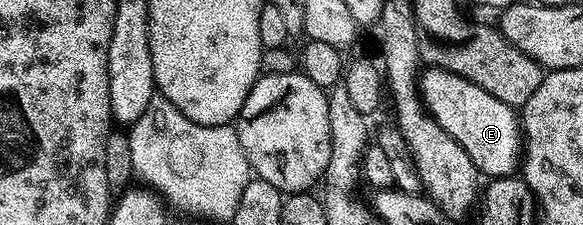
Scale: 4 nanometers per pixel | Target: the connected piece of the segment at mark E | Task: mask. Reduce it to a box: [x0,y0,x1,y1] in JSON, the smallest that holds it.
[418,66,522,177]

